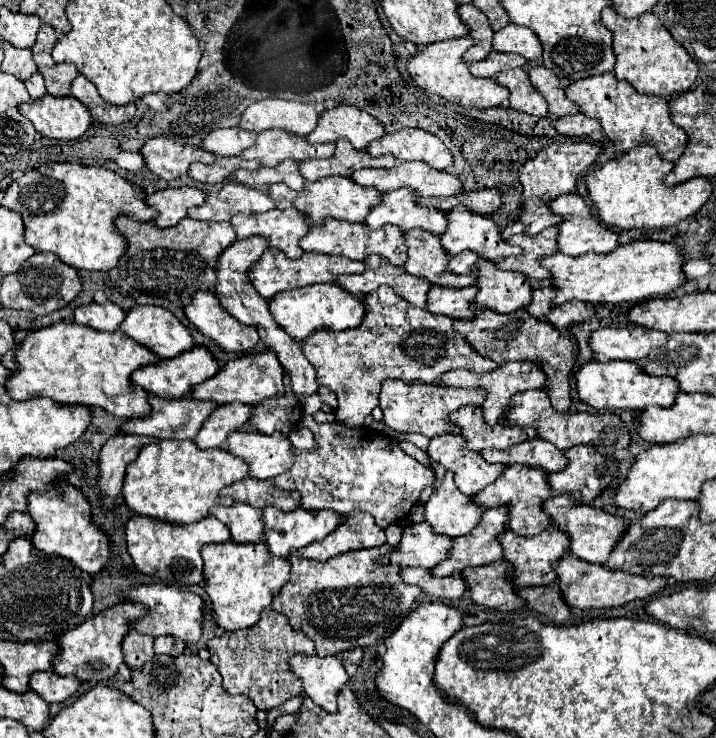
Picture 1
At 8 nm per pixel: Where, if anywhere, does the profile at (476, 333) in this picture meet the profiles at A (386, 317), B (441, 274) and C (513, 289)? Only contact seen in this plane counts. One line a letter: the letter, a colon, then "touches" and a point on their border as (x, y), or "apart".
A: touches (472, 347)
B: apart
C: touches (497, 311)

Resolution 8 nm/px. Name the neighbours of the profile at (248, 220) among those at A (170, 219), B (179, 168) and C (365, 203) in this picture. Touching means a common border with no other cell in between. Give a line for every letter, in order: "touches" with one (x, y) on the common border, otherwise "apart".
A: apart
B: apart
C: touches (298, 211)

